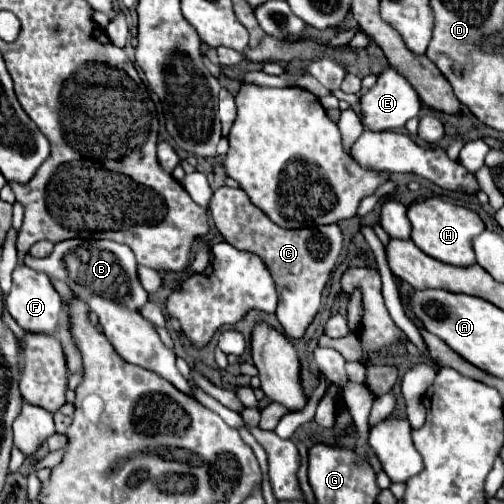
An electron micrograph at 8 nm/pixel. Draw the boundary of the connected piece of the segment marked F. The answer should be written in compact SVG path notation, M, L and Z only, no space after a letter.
M18 265L12 273L12 291L6 297L6 307L8 307L10 315L16 319L16 323L24 331L32 331L32 333L54 333L56 325L60 321L60 315L64 311L62 299L56 293L56 289L52 287L48 275L34 271L26 265Z

